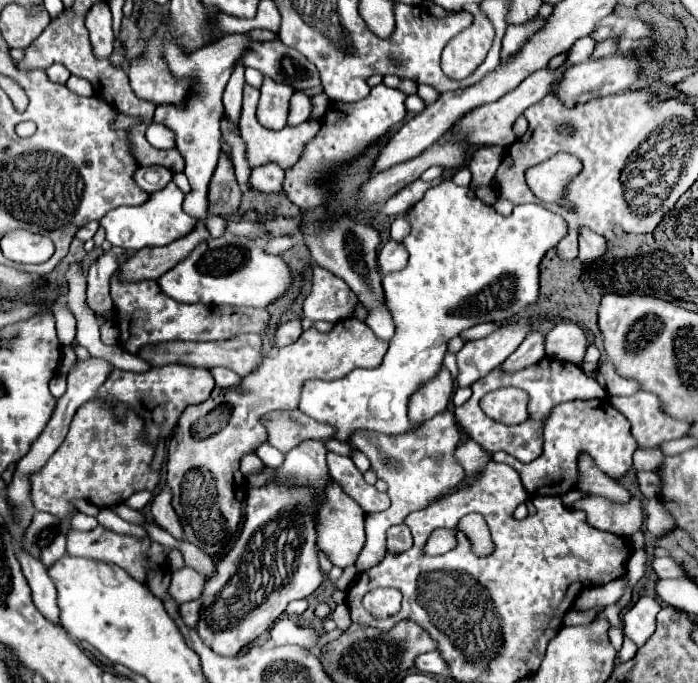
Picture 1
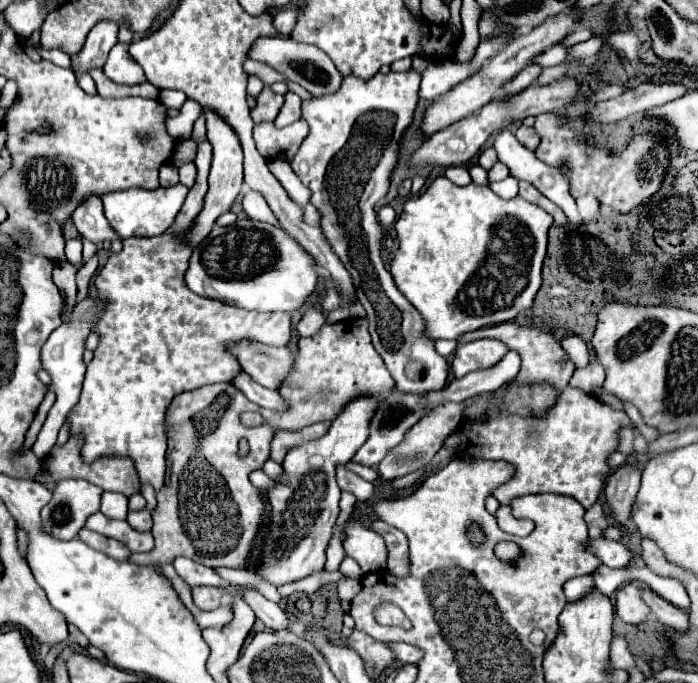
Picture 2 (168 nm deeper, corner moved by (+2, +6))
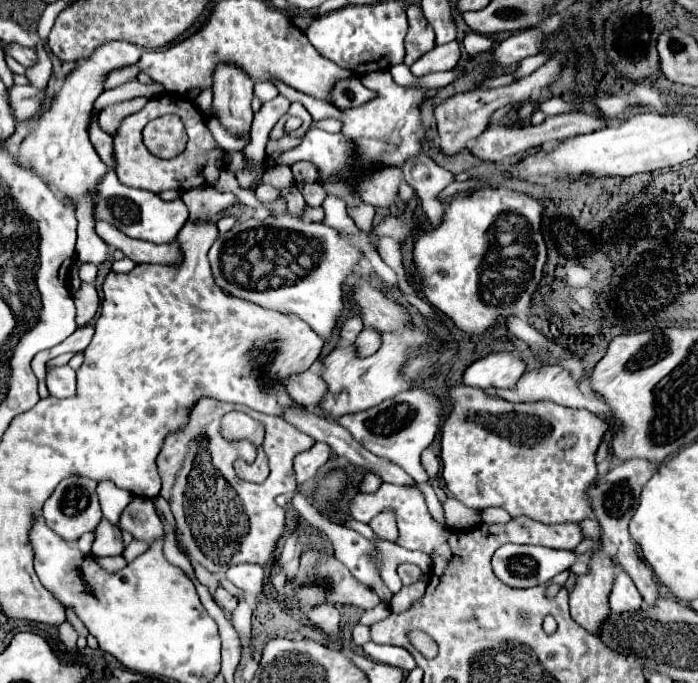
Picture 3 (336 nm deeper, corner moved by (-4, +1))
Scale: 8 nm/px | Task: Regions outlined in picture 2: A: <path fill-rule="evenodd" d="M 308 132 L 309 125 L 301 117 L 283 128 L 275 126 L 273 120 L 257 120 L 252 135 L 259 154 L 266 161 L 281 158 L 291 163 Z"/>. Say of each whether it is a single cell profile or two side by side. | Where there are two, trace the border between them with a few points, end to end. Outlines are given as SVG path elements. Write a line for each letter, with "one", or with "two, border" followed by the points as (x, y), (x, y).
A: one

